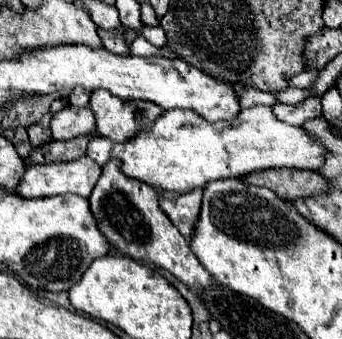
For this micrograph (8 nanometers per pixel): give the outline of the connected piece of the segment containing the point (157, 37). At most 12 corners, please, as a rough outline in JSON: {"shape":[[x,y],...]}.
{"shape":[[145,26],[143,38],[153,46],[167,44],[165,32]]}

